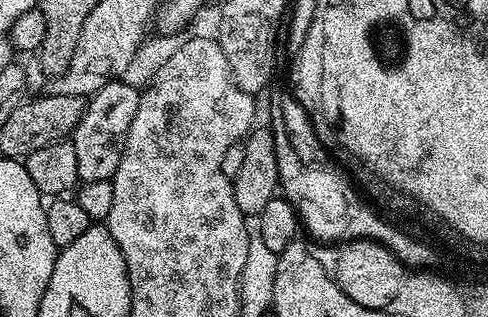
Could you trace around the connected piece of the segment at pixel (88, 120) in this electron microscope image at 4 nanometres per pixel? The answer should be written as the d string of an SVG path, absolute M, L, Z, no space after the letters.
M114 81L104 85L86 100L84 115L72 132L69 141L77 149L77 173L83 183L114 179L119 158L127 147L127 134L133 117L137 117L140 88L127 81Z

